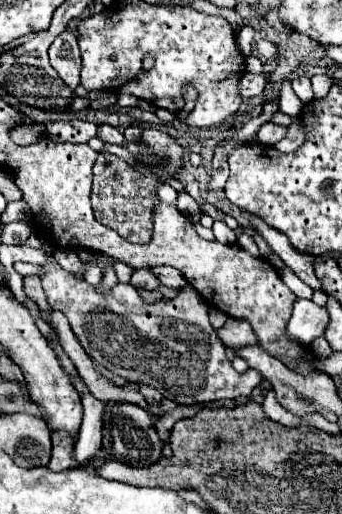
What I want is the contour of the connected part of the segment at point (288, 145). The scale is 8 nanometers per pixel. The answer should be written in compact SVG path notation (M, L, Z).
M295 119L295 121L287 127L287 131L289 131L287 137L273 145L279 153L291 153L291 151L295 151L299 145L303 145L303 141L305 141L305 127L303 127L303 123L301 123L299 119Z

